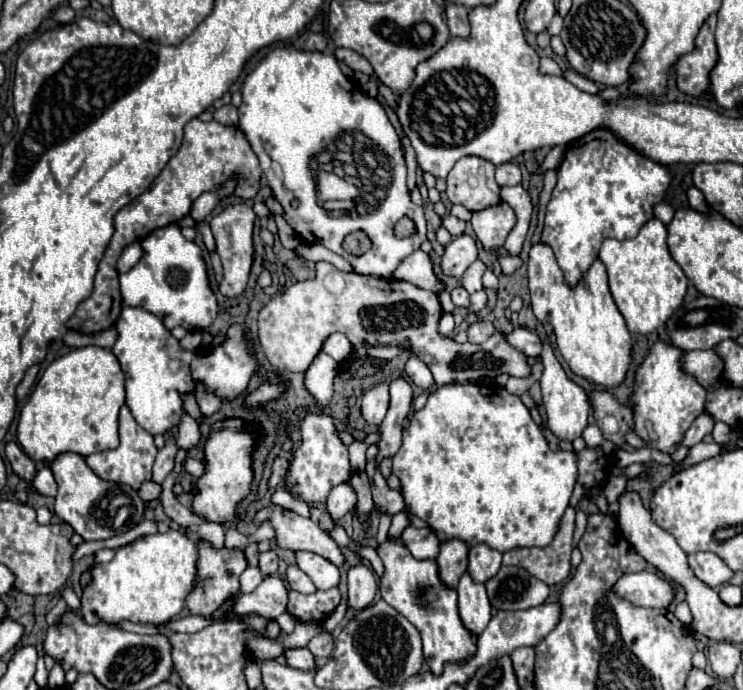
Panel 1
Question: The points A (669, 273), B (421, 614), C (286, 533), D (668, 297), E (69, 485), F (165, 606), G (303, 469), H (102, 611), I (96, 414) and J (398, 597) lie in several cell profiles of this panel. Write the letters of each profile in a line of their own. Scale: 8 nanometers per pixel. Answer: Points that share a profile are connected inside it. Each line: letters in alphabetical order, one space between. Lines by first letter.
A D
B J
C
E
F H
G
I

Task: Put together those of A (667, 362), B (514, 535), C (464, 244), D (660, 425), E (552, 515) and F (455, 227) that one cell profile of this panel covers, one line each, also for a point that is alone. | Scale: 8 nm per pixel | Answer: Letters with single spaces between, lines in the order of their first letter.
A D
B E
C
F

